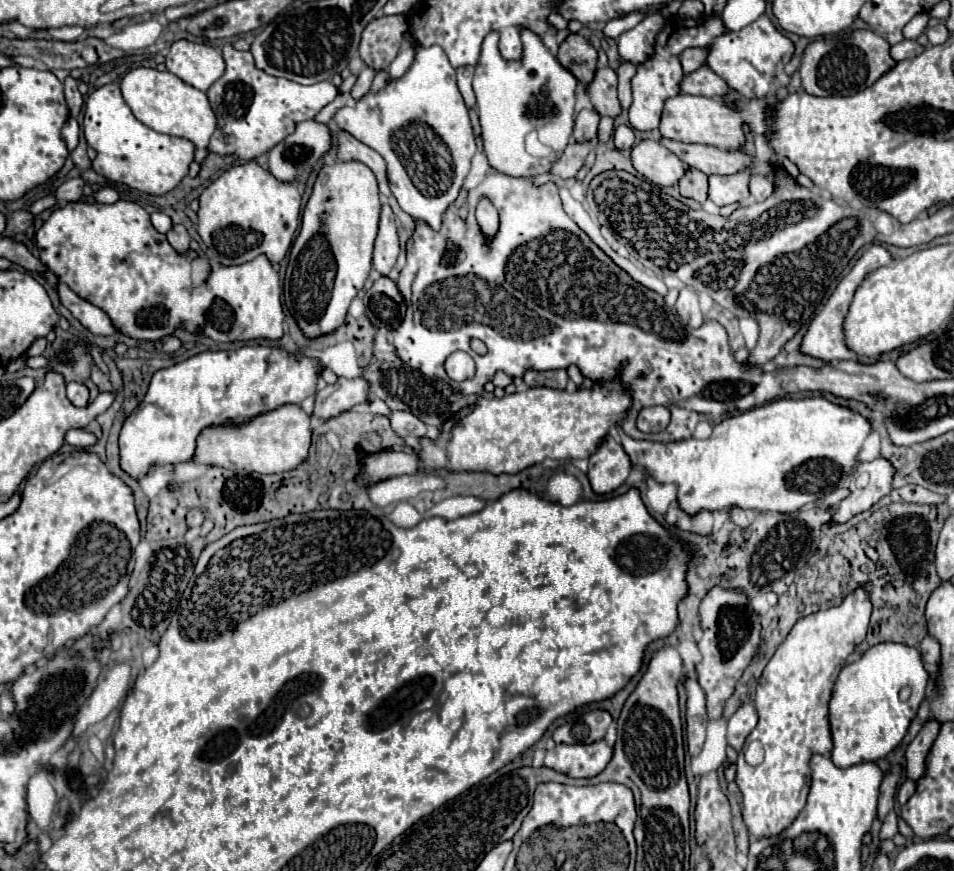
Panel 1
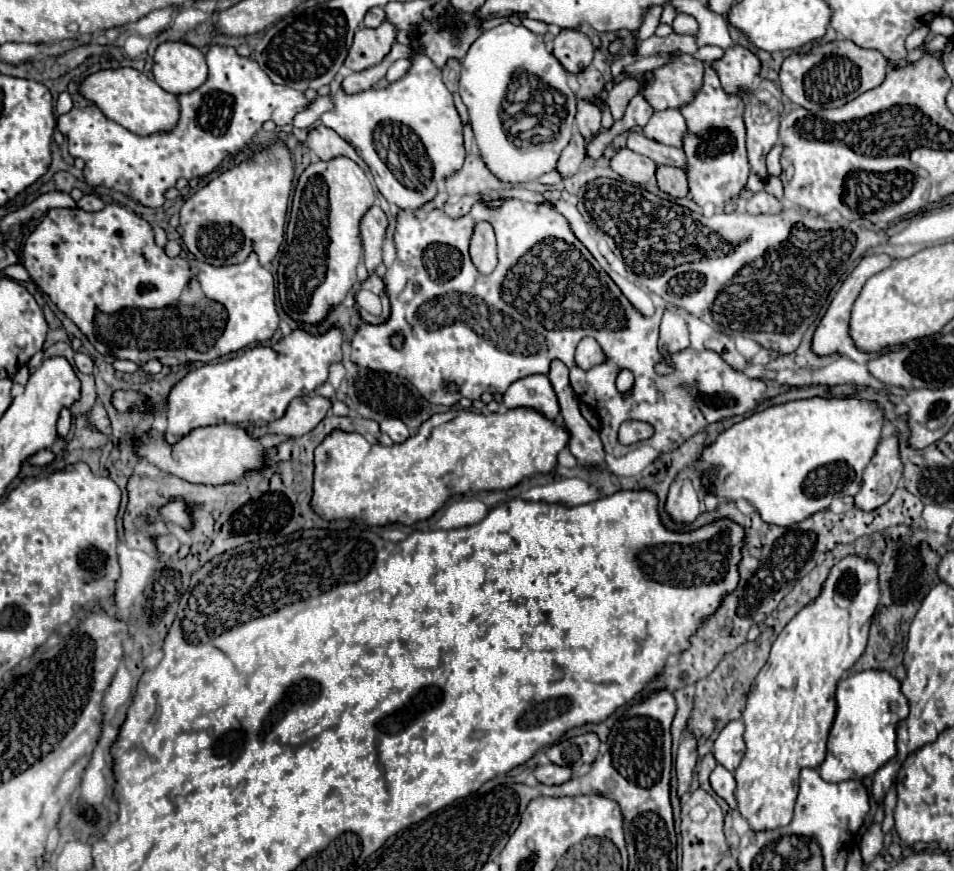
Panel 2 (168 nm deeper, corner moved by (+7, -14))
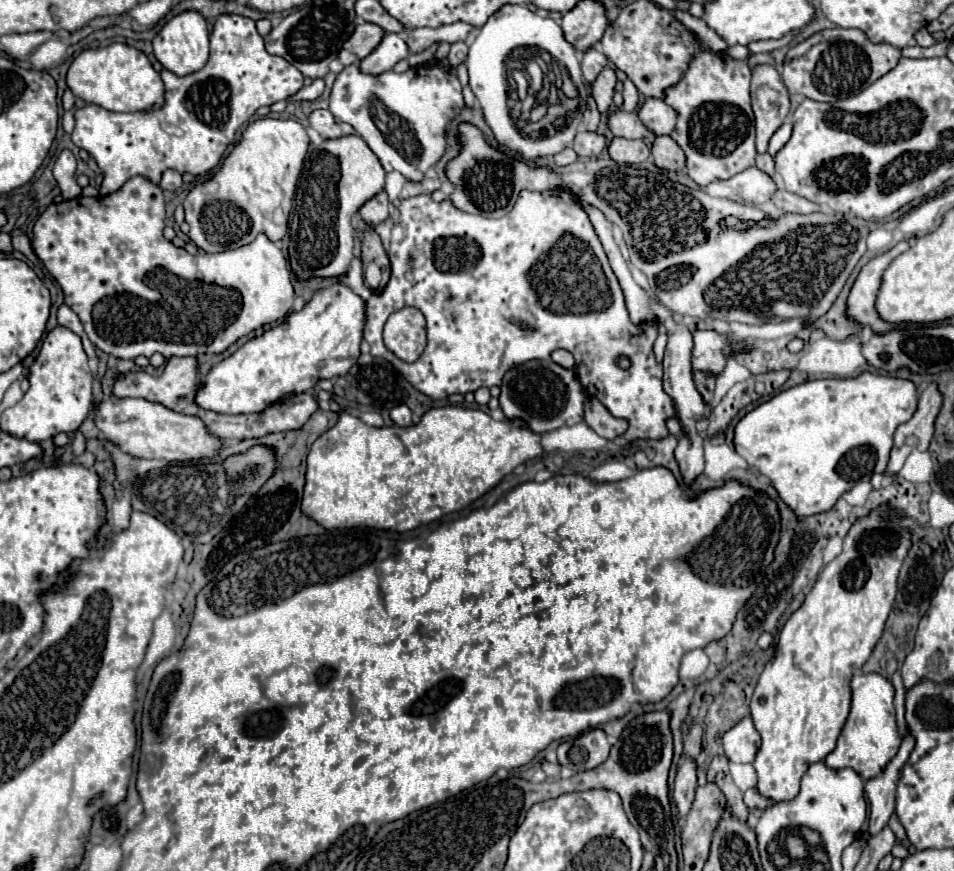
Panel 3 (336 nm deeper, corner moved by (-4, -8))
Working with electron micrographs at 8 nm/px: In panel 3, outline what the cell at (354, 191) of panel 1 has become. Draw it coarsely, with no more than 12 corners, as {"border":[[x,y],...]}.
{"border":[[360,136],[324,140],[290,220],[298,280],[340,278],[384,190]]}

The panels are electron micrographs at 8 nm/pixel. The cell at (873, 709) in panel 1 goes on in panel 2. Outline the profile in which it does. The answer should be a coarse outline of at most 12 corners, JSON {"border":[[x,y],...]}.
{"border":[[889,672],[837,684],[821,778],[875,774],[909,706]]}

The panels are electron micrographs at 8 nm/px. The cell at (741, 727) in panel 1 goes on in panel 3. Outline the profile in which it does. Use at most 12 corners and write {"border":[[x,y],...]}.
{"border":[[744,718],[724,734],[730,762],[754,762],[760,734]]}

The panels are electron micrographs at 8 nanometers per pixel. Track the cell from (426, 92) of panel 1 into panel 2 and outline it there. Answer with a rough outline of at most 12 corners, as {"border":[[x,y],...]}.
{"border":[[441,68],[321,116],[391,204],[417,210],[465,160]]}

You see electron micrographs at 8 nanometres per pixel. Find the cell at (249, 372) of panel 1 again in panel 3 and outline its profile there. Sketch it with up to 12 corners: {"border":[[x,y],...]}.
{"border":[[318,290],[204,378],[196,404],[252,414],[360,354],[364,302]]}

